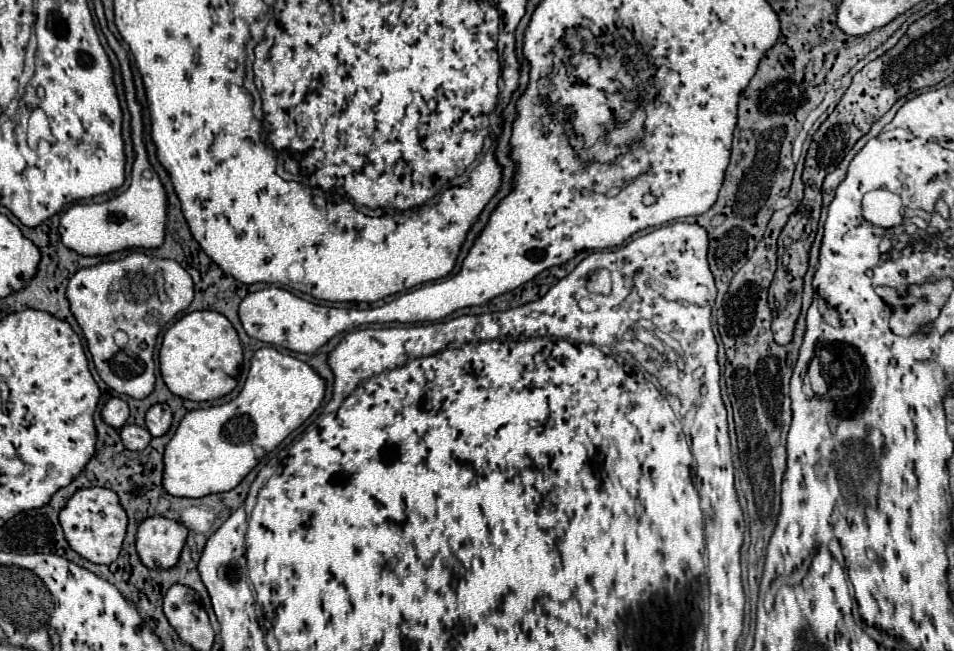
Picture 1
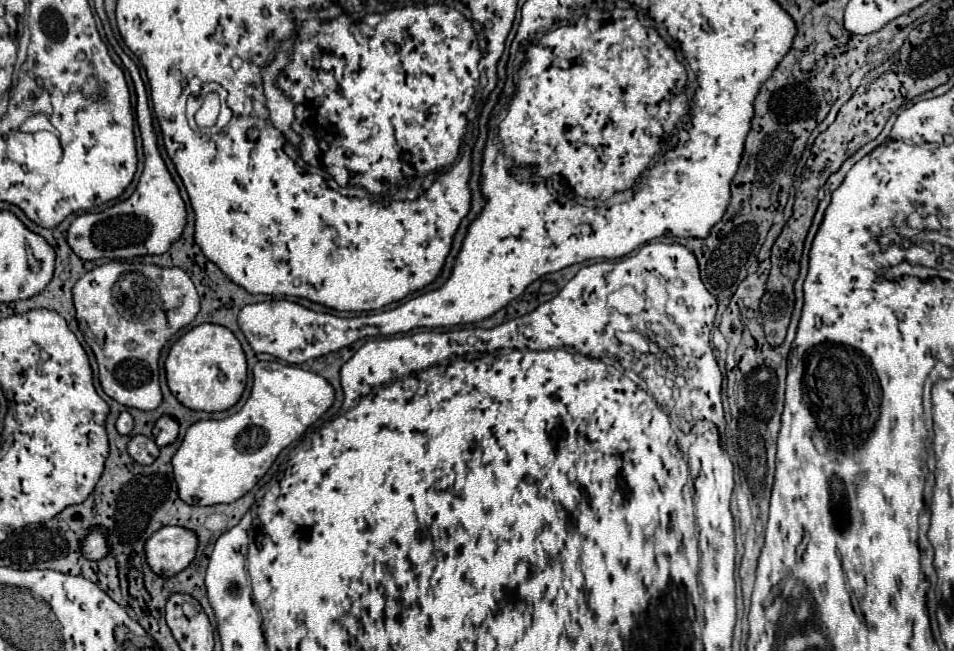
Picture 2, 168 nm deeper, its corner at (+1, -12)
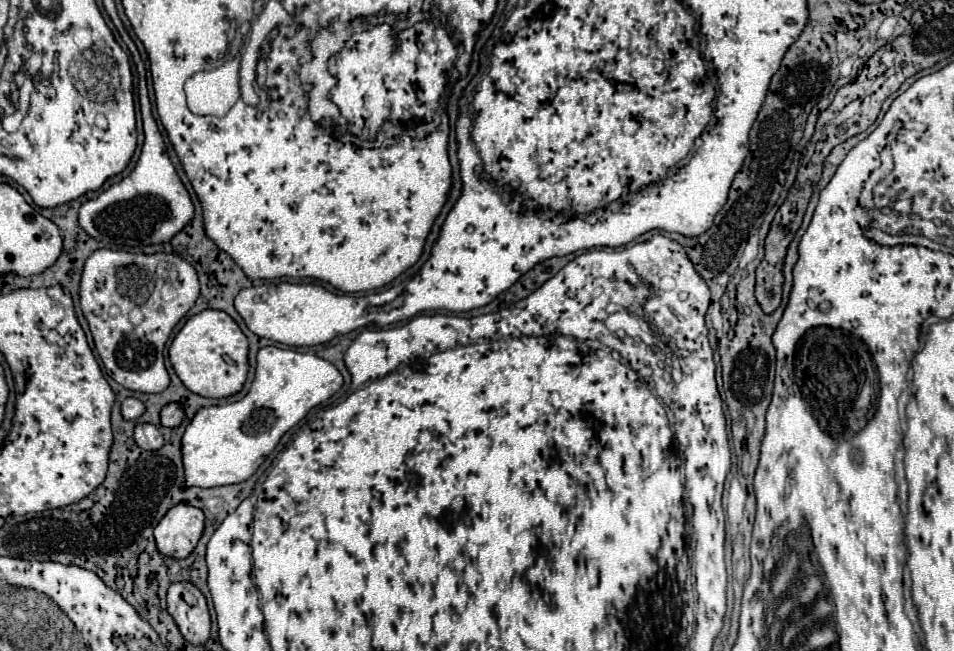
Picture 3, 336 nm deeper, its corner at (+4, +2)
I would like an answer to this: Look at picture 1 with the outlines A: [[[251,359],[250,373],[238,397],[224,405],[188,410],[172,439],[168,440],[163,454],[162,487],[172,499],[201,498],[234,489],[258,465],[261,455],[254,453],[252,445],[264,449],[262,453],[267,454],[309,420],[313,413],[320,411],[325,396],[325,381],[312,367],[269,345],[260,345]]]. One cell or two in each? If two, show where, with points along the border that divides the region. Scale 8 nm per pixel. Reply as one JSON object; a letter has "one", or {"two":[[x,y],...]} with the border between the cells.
{"A":"one"}

